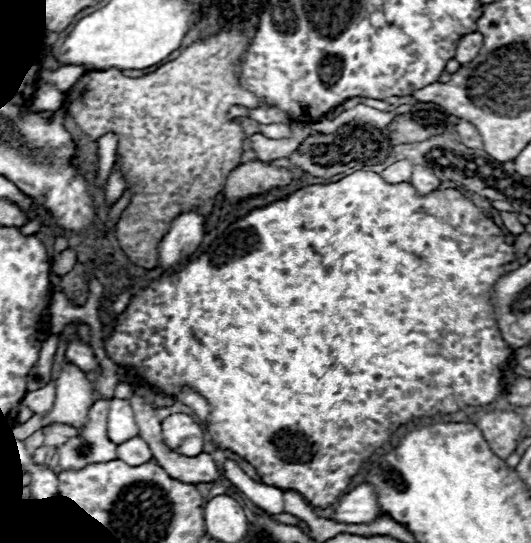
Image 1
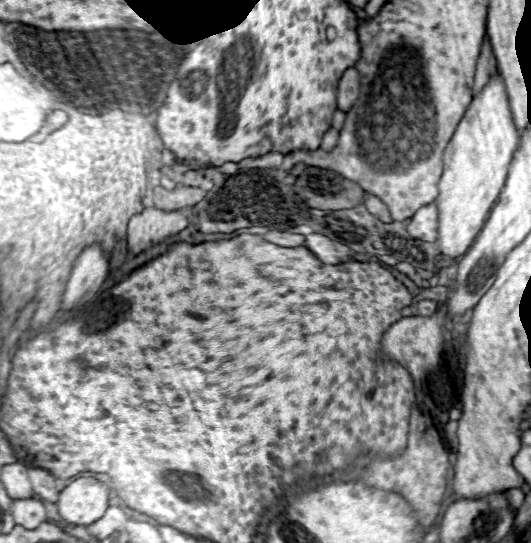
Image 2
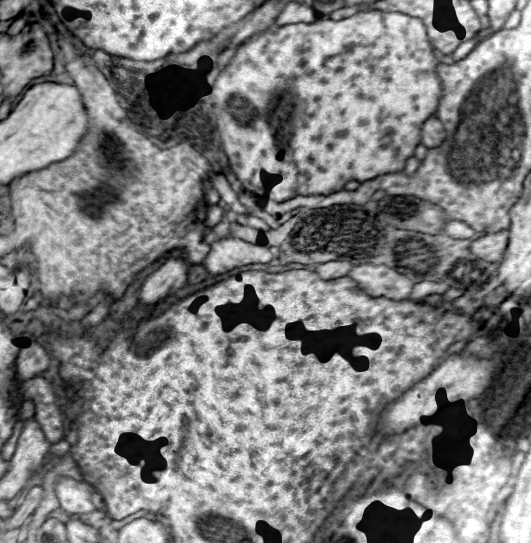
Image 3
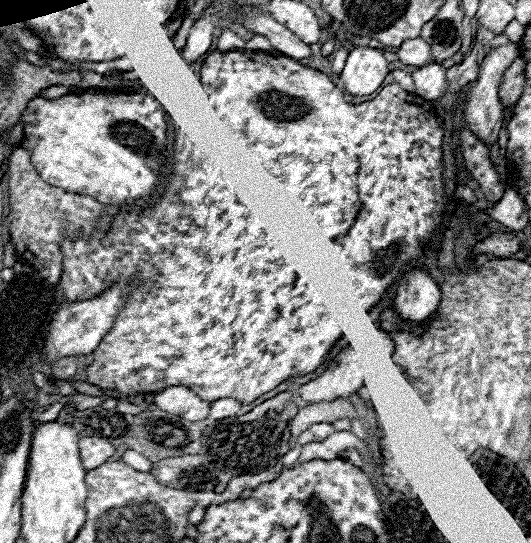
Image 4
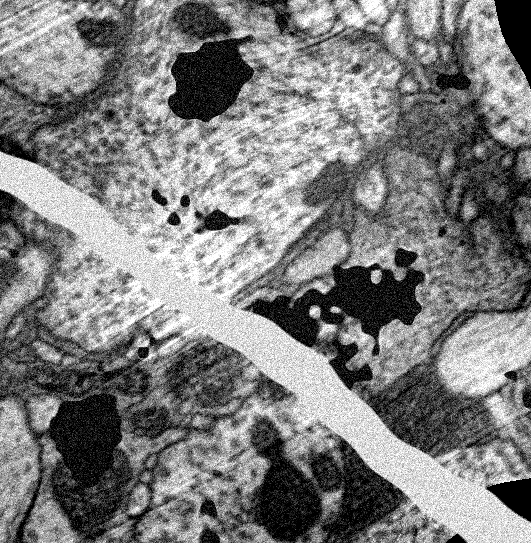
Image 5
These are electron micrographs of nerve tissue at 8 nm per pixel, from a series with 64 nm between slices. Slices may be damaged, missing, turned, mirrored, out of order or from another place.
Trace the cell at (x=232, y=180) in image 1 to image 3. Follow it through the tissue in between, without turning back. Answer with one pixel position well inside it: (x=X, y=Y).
(x=227, y=255)

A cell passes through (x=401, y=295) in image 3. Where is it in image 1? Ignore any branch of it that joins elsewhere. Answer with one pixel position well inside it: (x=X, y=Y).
(x=424, y=181)

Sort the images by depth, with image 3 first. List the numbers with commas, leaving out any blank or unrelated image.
3, 4, 2, 5, 1

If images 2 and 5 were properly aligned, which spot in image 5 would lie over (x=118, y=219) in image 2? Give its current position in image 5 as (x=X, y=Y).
(x=362, y=256)

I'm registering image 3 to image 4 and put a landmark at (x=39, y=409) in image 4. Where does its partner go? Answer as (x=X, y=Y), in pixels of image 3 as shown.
(x=530, y=302)

